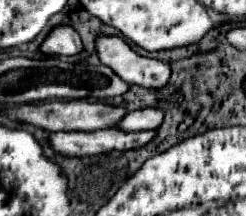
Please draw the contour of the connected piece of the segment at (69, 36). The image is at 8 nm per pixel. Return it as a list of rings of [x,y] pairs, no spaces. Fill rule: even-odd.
[[[58,25],[46,35],[46,39],[40,45],[40,51],[44,55],[52,55],[52,53],[76,55],[78,51],[82,51],[82,41],[80,35],[70,25]]]

